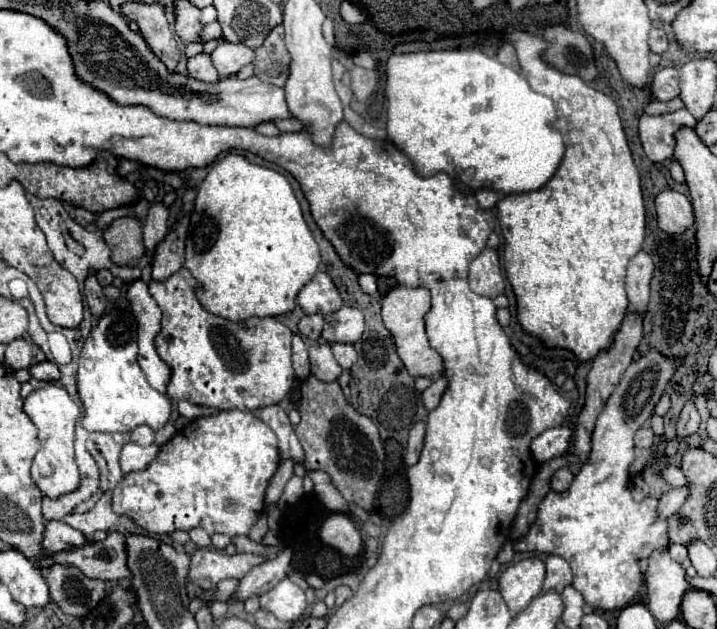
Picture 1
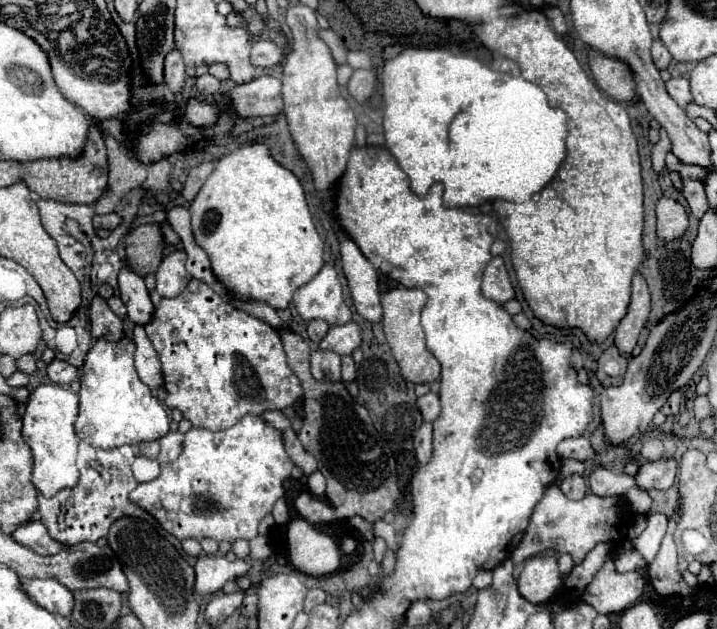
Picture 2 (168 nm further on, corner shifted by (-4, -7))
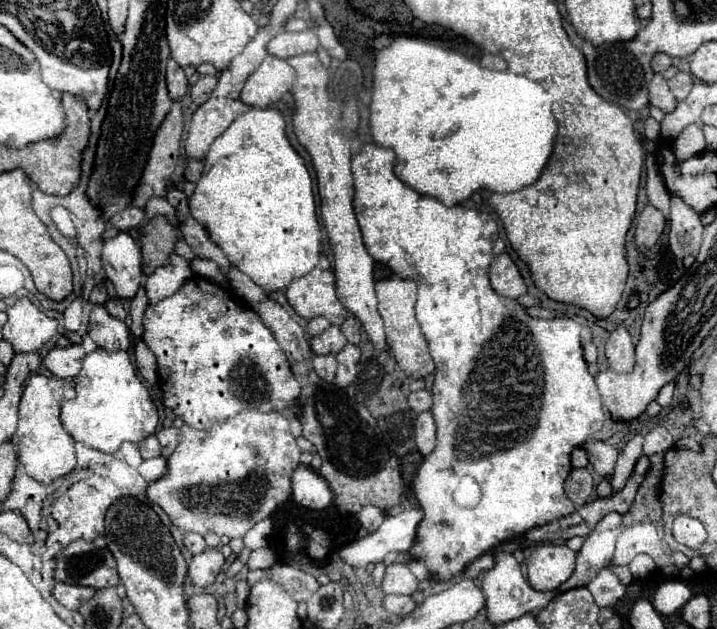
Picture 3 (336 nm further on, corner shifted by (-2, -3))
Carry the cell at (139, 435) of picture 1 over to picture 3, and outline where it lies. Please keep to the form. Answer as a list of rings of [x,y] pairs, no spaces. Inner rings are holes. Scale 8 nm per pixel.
[[[151,435],[151,437],[143,439],[143,441],[141,441],[141,447],[139,447],[139,451],[141,451],[141,457],[143,457],[143,459],[157,457],[157,455],[161,453],[161,447],[159,447],[159,441],[157,441],[157,437],[155,437],[155,435]]]

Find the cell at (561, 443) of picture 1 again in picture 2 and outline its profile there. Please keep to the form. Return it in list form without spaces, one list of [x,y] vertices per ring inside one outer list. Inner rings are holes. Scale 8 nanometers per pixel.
[[[575,437],[559,443],[557,449],[561,459],[577,459],[577,461],[591,461],[595,457],[595,449],[591,447],[587,437]]]

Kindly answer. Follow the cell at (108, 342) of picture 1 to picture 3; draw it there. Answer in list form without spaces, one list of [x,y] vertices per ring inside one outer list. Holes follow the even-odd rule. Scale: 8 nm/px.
[[[97,347],[85,355],[81,375],[77,377],[77,397],[63,403],[61,421],[75,441],[87,447],[113,453],[123,441],[143,441],[159,429],[159,411],[143,381],[137,377],[129,351],[107,351]]]

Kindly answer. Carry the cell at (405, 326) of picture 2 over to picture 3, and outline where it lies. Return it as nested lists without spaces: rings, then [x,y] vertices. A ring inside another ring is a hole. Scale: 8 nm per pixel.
[[[383,279],[377,283],[379,297],[379,315],[385,323],[387,347],[395,355],[401,371],[409,377],[427,377],[435,371],[435,363],[429,355],[427,341],[421,333],[421,327],[415,319],[415,301],[417,301],[417,283],[411,279]]]

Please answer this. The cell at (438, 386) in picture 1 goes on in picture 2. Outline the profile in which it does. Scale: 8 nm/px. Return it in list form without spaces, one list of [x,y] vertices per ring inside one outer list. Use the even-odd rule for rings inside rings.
[[[427,393],[423,397],[417,399],[417,407],[423,415],[425,421],[435,421],[441,413],[441,405],[439,405],[439,395],[437,393]]]

